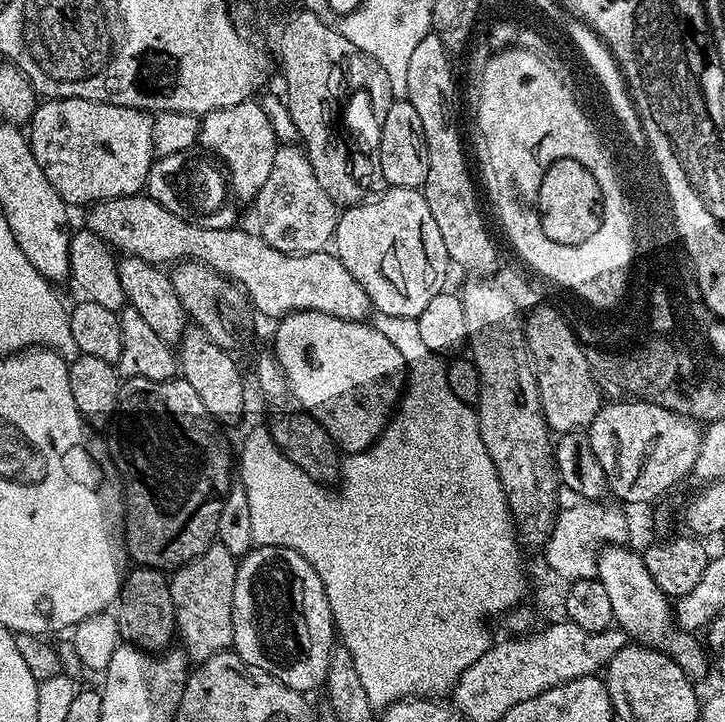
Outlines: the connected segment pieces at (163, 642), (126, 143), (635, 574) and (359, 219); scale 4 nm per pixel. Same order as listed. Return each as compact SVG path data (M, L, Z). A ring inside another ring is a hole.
M133 567L120 585L114 615L120 627L121 641L131 642L135 647L145 650L167 649L176 632L176 611L169 577L157 568Z
M48 98L37 103L30 121L31 128L32 132L27 133L27 138L34 158L38 166L42 166L46 178L50 178L50 186L58 190L65 204L91 206L97 200L113 200L119 196L134 196L145 191L154 159L154 130L152 116L141 108L99 104L82 98Z
M608 546L599 554L598 579L606 586L610 603L614 606L614 621L628 633L633 641L650 648L659 648L671 656L689 678L704 676L708 672L705 645L695 640L688 630L681 630L674 623L674 608L670 598L650 578L644 557L639 551L631 552L628 546ZM680 631L680 632L679 632ZM704 647L704 648L703 648Z
M385 187L379 196L365 200L362 204L345 207L339 213L334 237L334 252L341 262L354 274L358 286L366 290L373 309L387 316L415 318L426 310L430 298L445 291L450 261L446 242L442 242L442 233L438 231L438 222L430 214L423 191L418 188Z

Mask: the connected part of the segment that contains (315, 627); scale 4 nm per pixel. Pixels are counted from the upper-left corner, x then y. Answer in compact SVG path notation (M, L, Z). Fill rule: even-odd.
M278 546L253 547L252 551L239 561L236 570L232 617L232 648L247 664L269 672L287 688L301 694L309 694L308 692L314 691L319 684L321 687L327 681L332 649L337 643L338 633L332 622L330 602L326 598L322 578L318 578L314 566L310 566L310 562L302 558L302 554Z

